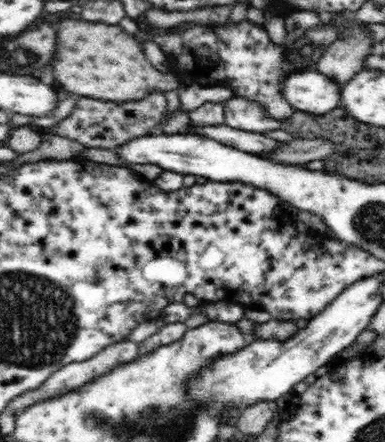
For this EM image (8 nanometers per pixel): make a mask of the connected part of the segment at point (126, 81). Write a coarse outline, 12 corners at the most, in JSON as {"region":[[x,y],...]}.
{"region":[[58,24],[68,92],[111,102],[176,91],[120,26]]}

